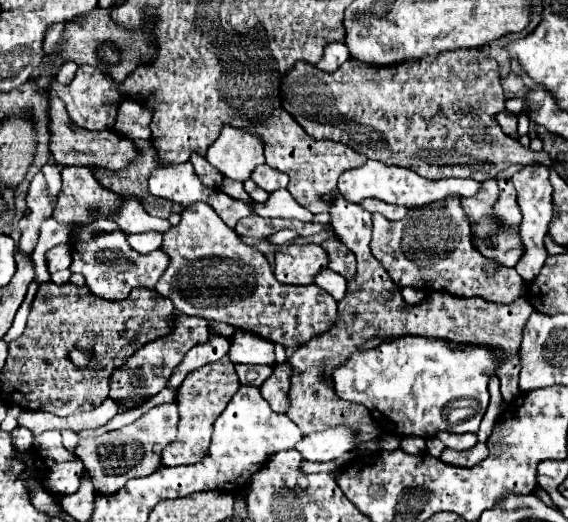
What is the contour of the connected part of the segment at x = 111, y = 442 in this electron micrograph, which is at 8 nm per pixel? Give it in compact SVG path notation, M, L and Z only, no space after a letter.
M174 402L160 404L130 426L102 434L98 438L82 438L82 442L78 442L76 454L84 462L84 468L92 478L96 492L116 494L118 490L122 490L122 486L126 486L126 480L150 476L160 468L160 450L176 438L176 432L178 432L178 406Z

